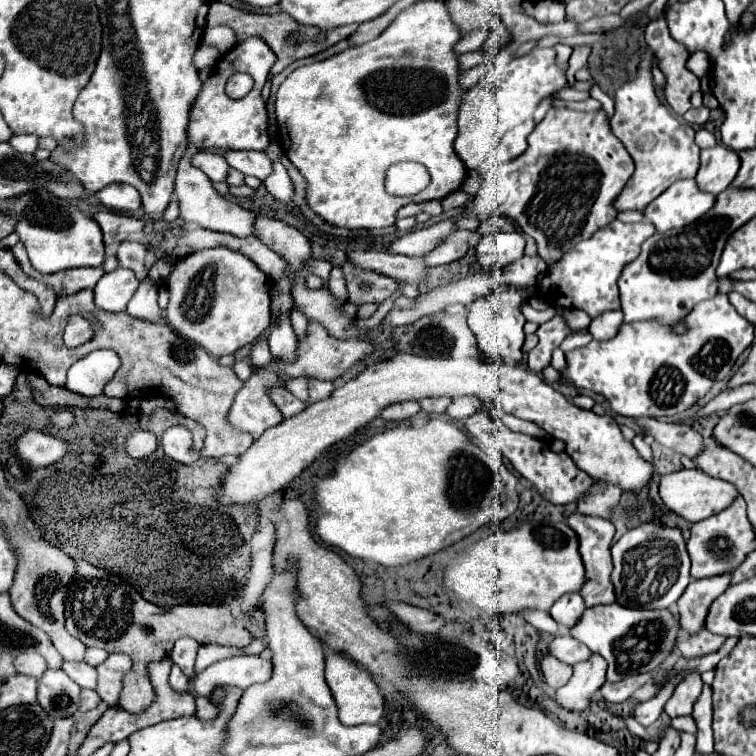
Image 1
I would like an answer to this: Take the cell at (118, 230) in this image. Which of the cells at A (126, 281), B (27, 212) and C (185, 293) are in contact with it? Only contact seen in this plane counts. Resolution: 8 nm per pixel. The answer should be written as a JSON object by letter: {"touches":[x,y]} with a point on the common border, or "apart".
{"A":"apart","B":{"touches":[99,229]},"C":"apart"}

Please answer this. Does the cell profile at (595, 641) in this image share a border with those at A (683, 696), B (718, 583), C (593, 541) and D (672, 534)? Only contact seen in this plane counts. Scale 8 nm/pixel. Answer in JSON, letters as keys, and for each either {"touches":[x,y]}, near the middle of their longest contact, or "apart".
{"A":"apart","B":{"touches":[679,621]},"C":{"touches":[600,604]},"D":{"touches":[643,609]}}

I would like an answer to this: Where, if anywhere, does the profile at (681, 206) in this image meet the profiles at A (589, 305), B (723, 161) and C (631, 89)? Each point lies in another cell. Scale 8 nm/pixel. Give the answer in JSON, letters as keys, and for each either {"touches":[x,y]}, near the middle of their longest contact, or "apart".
{"A":{"touches":[651,223]},"B":{"touches":[703,190]},"C":{"touches":[666,189]}}

